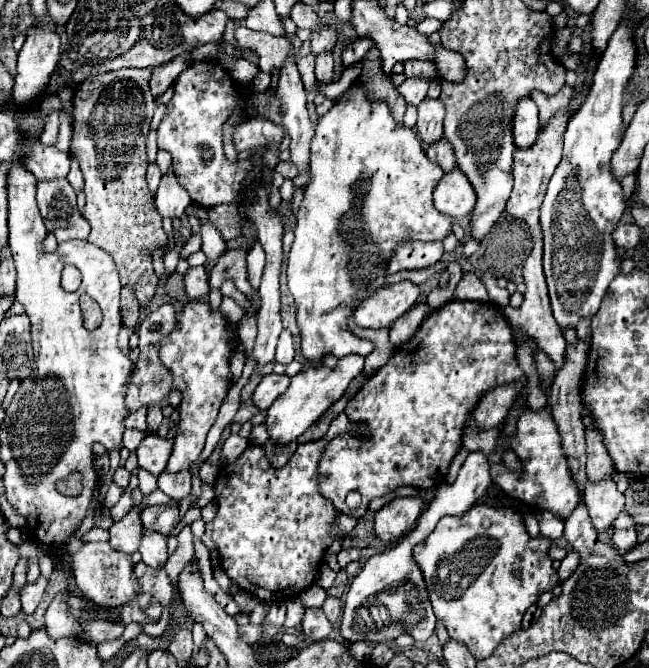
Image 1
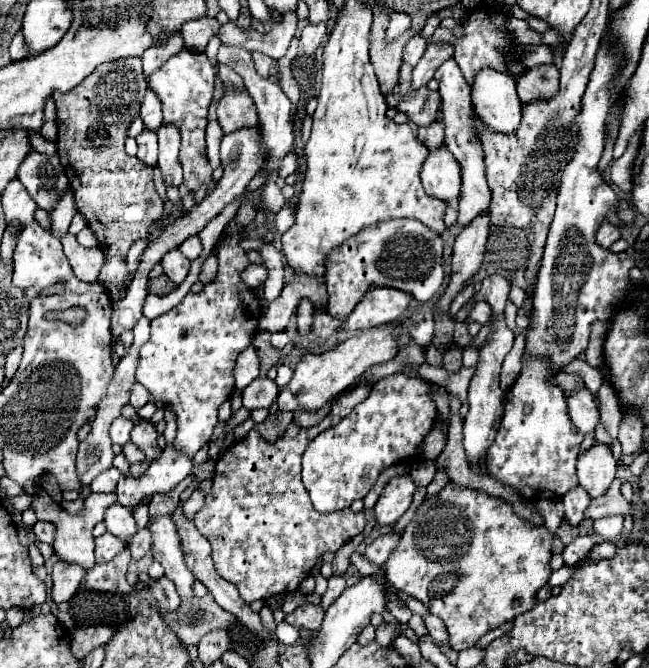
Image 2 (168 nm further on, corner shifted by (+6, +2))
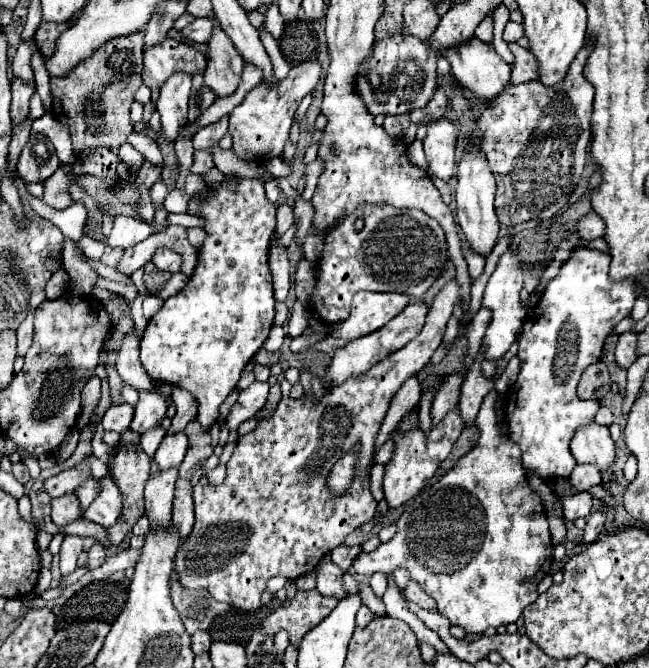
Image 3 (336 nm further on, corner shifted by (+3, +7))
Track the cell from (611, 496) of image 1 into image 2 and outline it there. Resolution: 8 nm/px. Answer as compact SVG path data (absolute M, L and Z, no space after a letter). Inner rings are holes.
M594 443L578 455L576 471L580 485L590 493L590 497L600 497L616 477L616 459L612 449L604 443Z

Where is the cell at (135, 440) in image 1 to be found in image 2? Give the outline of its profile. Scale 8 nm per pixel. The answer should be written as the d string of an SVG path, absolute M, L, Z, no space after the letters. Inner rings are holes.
M118 417L112 421L110 425L110 439L112 443L118 443L118 445L126 445L126 441L130 441L130 431L132 431L134 423L126 417Z

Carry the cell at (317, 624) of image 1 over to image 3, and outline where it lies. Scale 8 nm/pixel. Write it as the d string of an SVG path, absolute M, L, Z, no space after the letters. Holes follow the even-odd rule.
M299 590L287 608L277 608L263 618L267 634L277 634L285 628L291 636L291 644L299 646L303 636L325 620L337 606L337 598L325 598L317 590Z

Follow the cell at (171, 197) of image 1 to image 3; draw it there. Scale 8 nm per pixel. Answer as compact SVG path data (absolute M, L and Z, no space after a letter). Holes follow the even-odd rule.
M181 72L171 76L165 82L165 88L161 88L157 110L161 114L161 130L167 144L175 144L179 132L187 124L189 98L191 98L191 78L183 76Z

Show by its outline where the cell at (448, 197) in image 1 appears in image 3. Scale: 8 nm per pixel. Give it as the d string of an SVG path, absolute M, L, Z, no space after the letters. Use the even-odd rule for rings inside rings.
M441 118L441 120L429 124L427 136L423 140L429 172L443 182L449 182L455 176L457 136L459 136L457 126L451 120Z

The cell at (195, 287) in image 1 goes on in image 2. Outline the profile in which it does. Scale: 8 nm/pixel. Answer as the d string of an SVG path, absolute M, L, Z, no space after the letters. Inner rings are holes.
M174 249L174 251L166 253L160 263L162 263L164 275L166 275L168 279L172 279L176 285L186 279L186 275L188 275L188 263L190 263L190 261L182 255L180 249Z

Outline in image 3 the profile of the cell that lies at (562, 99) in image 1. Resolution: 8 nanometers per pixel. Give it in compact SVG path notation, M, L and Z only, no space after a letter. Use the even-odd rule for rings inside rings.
M517 42L509 44L509 50L515 54L511 84L525 84L529 80L539 80L539 64L533 52L529 48L519 46Z

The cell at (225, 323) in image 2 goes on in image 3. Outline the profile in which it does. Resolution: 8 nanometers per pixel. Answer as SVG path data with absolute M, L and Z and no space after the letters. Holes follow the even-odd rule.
M239 178L239 188L233 192L233 190L227 190L223 186L217 186L217 188L207 188L203 190L201 194L205 194L207 198L203 200L203 218L205 218L205 230L207 230L207 238L203 242L203 246L199 248L199 264L195 268L195 274L191 276L191 280L187 282L187 288L183 288L179 294L171 296L165 300L163 308L149 320L147 328L145 328L145 334L141 338L141 364L143 368L147 370L147 374L155 380L161 380L161 382L167 382L167 384L175 384L183 390L189 390L195 400L197 400L197 422L201 424L201 428L211 428L217 418L219 418L219 406L223 404L223 400L229 396L229 392L237 386L239 378L241 378L241 372L243 368L247 366L247 362L257 354L257 350L263 346L271 326L273 326L273 316L275 316L275 300L273 300L273 284L271 284L271 272L269 272L269 264L267 264L267 258L269 258L269 240L275 232L275 212L277 212L277 206L271 204L267 198L265 198L265 190L263 190L263 182L259 180L247 180L247 178Z

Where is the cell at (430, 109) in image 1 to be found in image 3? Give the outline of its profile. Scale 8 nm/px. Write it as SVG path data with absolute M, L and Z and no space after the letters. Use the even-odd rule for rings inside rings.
M391 36L381 42L375 42L373 58L369 64L365 64L357 76L357 90L361 96L365 96L367 110L377 114L409 114L411 110L425 108L427 102L437 92L437 72L435 66L437 56L429 52L427 44L407 36Z

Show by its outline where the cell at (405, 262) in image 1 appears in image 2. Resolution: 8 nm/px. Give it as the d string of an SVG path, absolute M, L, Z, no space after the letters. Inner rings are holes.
M402 217L380 221L338 245L326 257L324 265L328 287L326 313L336 319L346 319L370 287L392 287L418 301L428 301L440 289L444 279L442 239L418 219Z

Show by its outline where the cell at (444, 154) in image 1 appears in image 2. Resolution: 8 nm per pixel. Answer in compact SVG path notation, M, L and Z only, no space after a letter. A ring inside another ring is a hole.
M436 121L436 123L428 125L428 127L420 127L418 133L416 133L416 137L418 137L418 141L424 143L430 151L434 151L434 149L438 149L438 147L444 145L444 127Z

